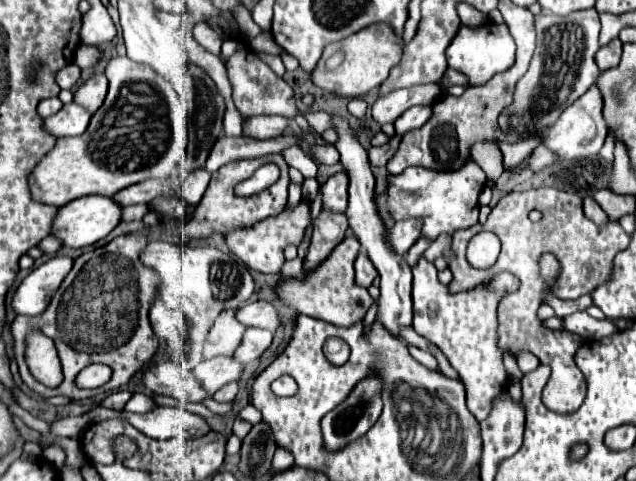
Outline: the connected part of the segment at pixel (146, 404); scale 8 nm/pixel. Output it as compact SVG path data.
M135 393L129 403L125 405L125 411L131 411L131 413L145 413L149 409L155 407L155 401L143 393Z

